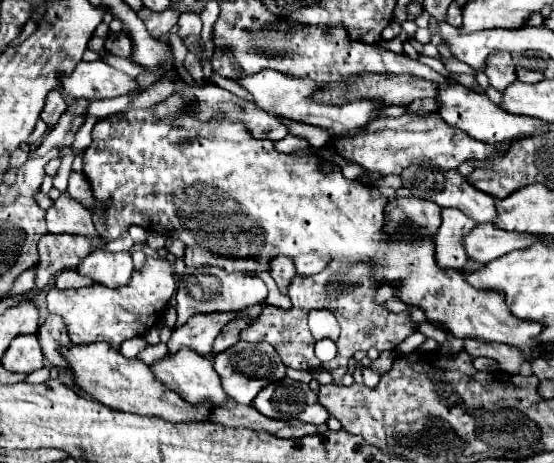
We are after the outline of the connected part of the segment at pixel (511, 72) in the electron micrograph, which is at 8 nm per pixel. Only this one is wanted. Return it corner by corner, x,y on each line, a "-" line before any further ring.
493,53
493,57
489,57
489,61
487,61
485,75
489,77
491,85
503,93
511,85
511,81
517,79
511,55
509,53

